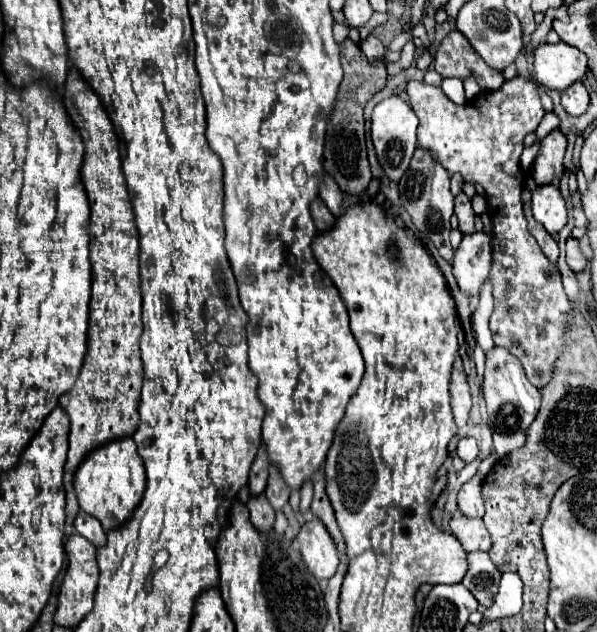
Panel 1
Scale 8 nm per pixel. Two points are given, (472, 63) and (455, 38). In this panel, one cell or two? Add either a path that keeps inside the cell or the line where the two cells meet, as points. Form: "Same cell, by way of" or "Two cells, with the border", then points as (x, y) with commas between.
Same cell, by way of (462, 51)

